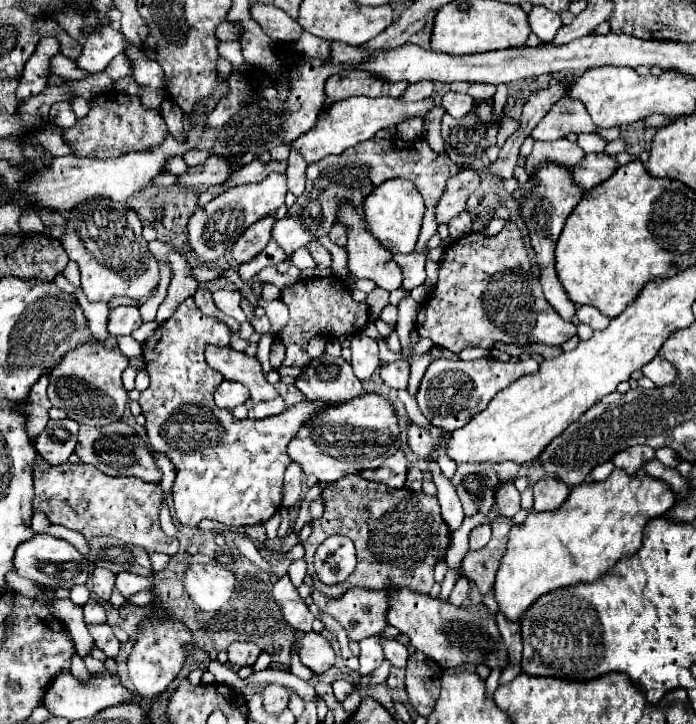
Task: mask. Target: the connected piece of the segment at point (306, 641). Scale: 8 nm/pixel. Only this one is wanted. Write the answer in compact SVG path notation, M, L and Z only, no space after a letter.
M305 633L303 639L297 641L297 649L303 665L307 665L313 673L323 673L335 663L335 649L331 641L321 633Z

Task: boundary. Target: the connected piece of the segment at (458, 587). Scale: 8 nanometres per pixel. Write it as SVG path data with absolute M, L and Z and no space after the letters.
M459 577L459 581L455 583L455 587L453 587L451 595L449 595L449 601L453 605L461 605L465 601L467 593L469 593L469 579L467 577Z

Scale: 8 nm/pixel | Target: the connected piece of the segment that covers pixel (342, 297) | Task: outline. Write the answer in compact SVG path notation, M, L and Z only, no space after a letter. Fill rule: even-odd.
M339 277L301 279L291 287L283 287L281 299L289 307L289 315L291 315L287 327L279 335L279 339L287 347L283 365L289 365L289 367L305 367L309 363L309 355L305 349L307 349L307 341L313 335L325 335L325 337L353 335L361 331L369 321L367 303L357 303Z

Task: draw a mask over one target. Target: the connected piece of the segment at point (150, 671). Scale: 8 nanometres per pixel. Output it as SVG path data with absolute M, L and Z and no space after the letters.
M153 619L147 621L141 627L141 635L133 643L127 667L129 667L129 677L135 685L135 691L145 699L151 701L155 695L167 689L167 685L177 677L185 663L185 653L183 645L193 643L191 631L179 623L179 621L165 621L165 619Z

